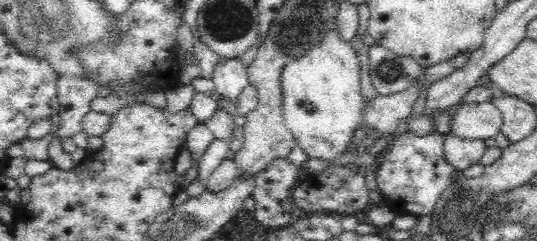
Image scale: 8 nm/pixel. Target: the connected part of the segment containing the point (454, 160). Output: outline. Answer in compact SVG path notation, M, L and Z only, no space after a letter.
M446 135L443 144L446 162L456 170L466 170L478 164L487 147L484 141L462 140L454 135Z

